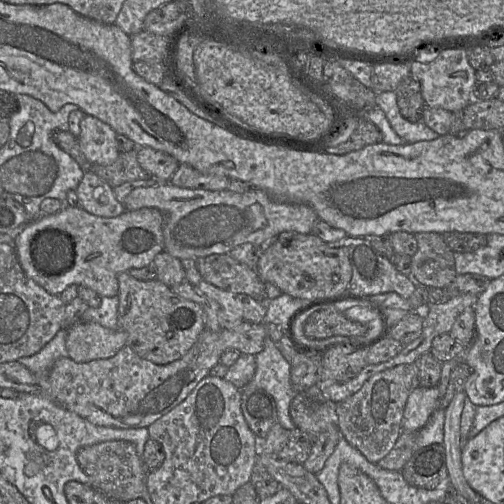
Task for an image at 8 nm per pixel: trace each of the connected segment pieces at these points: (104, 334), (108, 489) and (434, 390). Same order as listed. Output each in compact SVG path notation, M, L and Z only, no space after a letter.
M77 321L66 330L68 357L75 362L113 357L126 345L127 334L124 331L108 329L96 322Z
M112 440L85 446L78 450L76 457L90 479L90 486L109 499L121 502L138 499L146 489L148 469L131 442Z
M417 386L408 396L402 418L402 432L418 432L438 409L440 395L438 387Z

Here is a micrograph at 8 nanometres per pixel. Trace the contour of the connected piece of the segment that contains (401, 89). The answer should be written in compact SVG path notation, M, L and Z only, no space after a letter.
M411 76L406 77L399 83L395 93L401 115L411 122L423 121L426 105L420 83Z

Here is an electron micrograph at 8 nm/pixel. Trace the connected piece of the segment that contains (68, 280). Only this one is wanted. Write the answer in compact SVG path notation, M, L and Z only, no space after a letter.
M66 202L62 203L62 208L51 215L41 215L39 219L33 222L29 222L25 229L19 234L14 240L13 246L18 257L18 261L27 274L32 280L34 280L38 285L44 288L48 293L52 295L60 295L68 286L85 286L95 291L101 297L113 297L118 295L119 284L118 275L122 272L127 272L133 268L143 268L152 264L155 256L164 250L164 237L163 237L163 227L164 227L164 215L156 208L141 208L134 211L125 211L121 215L114 218L105 218L100 216L95 216L86 212L81 207L69 207L66 206Z

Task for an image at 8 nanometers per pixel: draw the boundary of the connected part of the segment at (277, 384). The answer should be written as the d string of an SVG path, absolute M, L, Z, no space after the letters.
M267 335L263 350L255 355L256 370L247 386L268 392L275 400L278 422L287 430L296 427L290 417L290 403L297 394L290 380L291 364Z

